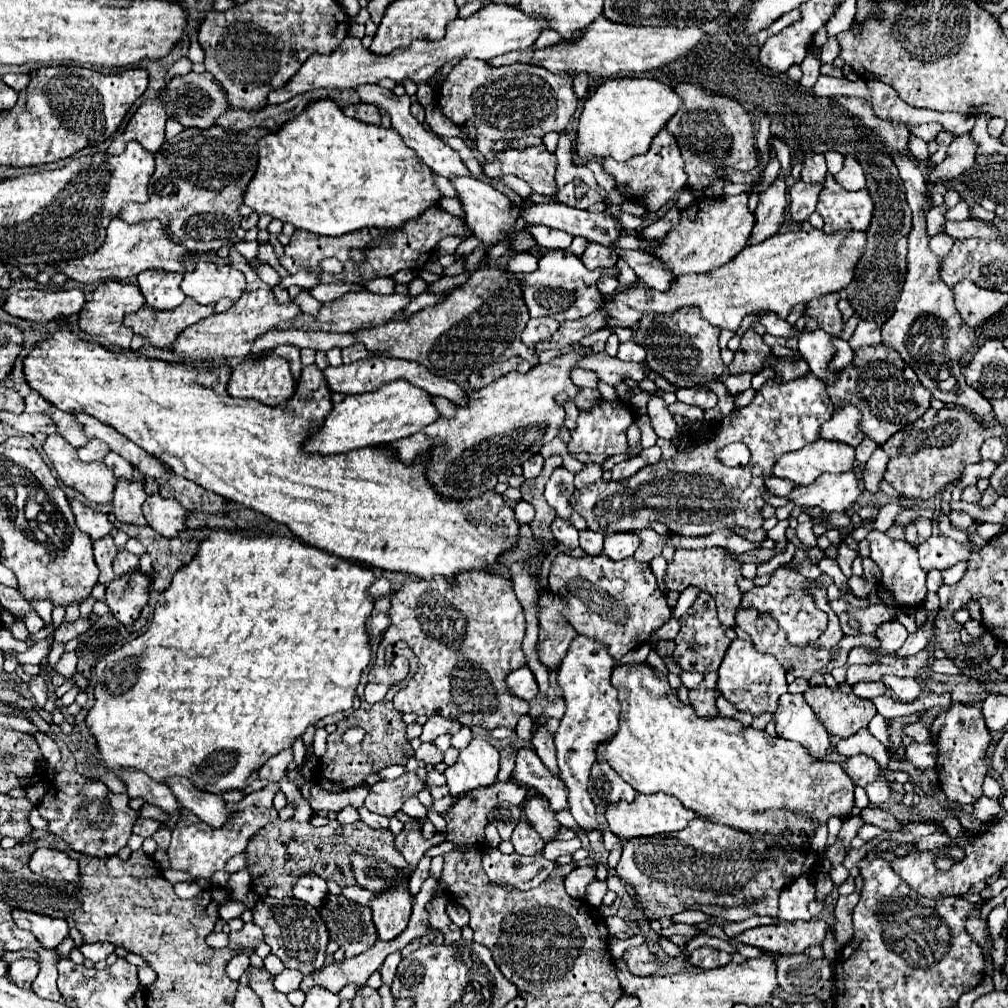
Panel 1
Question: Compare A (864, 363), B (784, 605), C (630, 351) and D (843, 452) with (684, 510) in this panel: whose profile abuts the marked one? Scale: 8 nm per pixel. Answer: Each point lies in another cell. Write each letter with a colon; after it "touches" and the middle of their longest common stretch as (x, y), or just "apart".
A: touches (830, 397)
B: apart
C: apart
D: touches (792, 451)

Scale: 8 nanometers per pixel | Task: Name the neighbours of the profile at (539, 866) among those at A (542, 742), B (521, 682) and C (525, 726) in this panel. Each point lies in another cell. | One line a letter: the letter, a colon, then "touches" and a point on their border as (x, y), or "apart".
A: apart
B: apart
C: apart

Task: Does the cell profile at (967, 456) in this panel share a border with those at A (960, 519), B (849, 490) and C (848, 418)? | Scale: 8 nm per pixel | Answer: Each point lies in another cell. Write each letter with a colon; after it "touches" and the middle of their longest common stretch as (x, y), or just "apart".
A: apart
B: apart
C: apart

